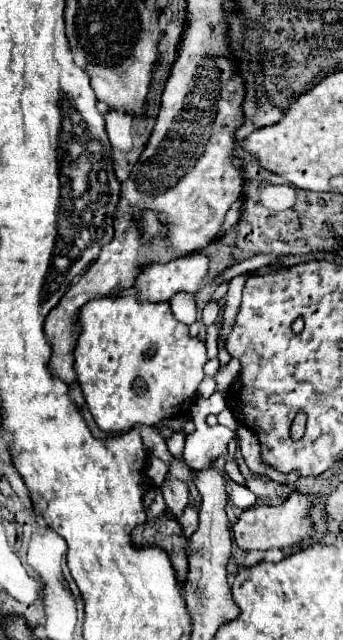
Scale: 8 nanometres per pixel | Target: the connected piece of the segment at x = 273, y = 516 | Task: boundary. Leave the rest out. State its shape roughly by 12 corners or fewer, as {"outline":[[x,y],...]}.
{"outline":[[311,501],[245,509],[233,525],[243,551],[293,547],[313,533]]}

